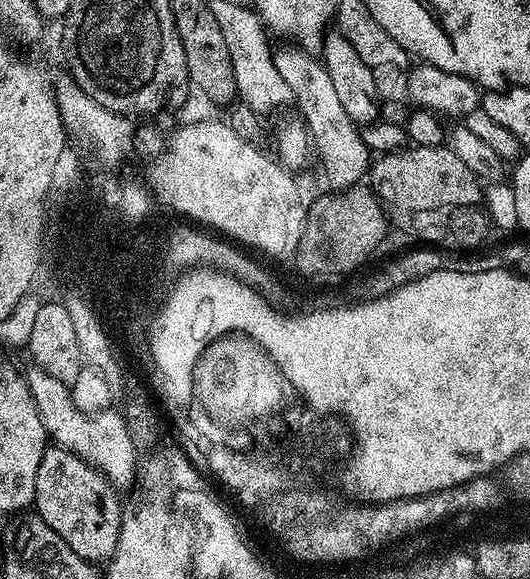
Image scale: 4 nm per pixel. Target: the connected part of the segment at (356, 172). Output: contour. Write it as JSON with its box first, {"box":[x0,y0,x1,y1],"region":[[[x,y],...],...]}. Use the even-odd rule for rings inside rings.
{"box":[273,45,372,191],"region":[[[286,45],[273,53],[278,74],[291,90],[299,117],[309,132],[309,141],[322,162],[322,170],[331,191],[344,191],[355,187],[371,169],[372,153],[360,136],[359,127],[351,122],[346,110],[339,103],[335,87],[323,65],[298,46]]]}

